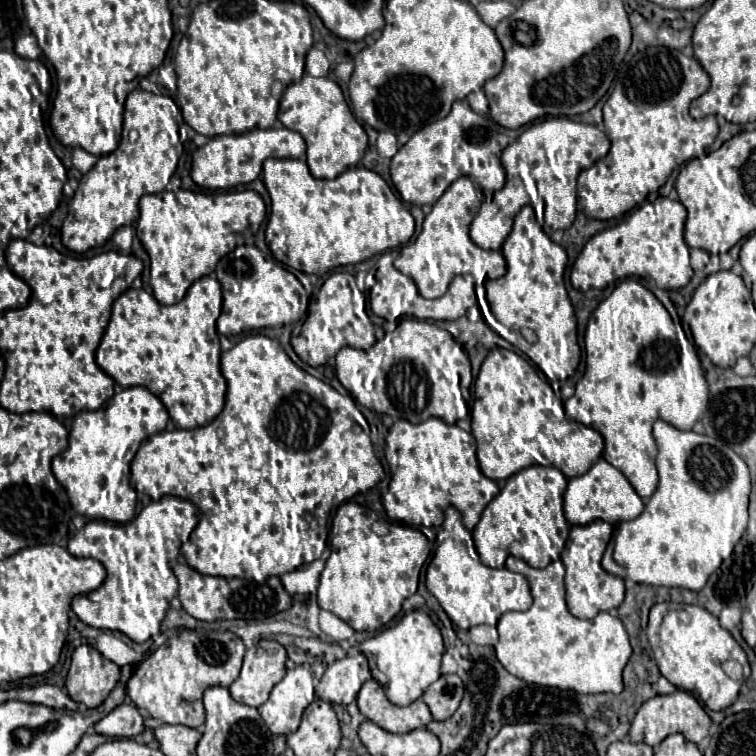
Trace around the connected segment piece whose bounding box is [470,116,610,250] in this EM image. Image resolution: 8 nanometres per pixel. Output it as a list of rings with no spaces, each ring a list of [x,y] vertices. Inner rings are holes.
[[[565,116],[550,117],[532,124],[520,134],[520,138],[504,148],[502,166],[506,170],[506,184],[502,190],[496,190],[498,192],[482,190],[484,200],[470,224],[470,238],[484,250],[500,250],[512,230],[514,216],[520,206],[526,206],[528,202],[541,226],[545,223],[545,212],[548,226],[545,232],[570,228],[576,218],[576,178],[580,170],[590,168],[596,160],[604,158],[608,150],[610,140],[592,124],[574,122]]]

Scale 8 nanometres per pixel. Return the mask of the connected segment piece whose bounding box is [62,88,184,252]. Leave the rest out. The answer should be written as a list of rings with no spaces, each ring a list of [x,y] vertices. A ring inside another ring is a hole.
[[[142,88],[130,92],[126,98],[126,110],[123,116],[123,128],[120,144],[112,154],[100,156],[96,166],[82,176],[76,190],[68,215],[62,224],[62,244],[72,252],[86,252],[90,248],[102,246],[116,228],[132,226],[138,220],[138,200],[144,194],[156,194],[165,190],[177,168],[179,159],[184,152],[183,143],[179,137],[179,124],[175,116],[180,113],[176,102],[166,95],[156,95]]]

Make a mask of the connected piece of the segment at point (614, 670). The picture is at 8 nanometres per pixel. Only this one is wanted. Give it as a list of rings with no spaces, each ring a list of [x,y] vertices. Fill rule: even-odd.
[[[510,556],[506,568],[526,576],[534,604],[526,612],[506,612],[498,620],[498,662],[514,676],[540,686],[566,688],[580,694],[622,692],[622,670],[632,654],[628,634],[620,618],[600,612],[592,620],[572,616],[564,602],[564,564],[552,562],[546,568],[532,568]]]

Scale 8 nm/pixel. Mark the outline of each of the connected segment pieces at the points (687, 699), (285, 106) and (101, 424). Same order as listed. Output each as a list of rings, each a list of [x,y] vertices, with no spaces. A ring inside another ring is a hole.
[[[676,690],[674,694],[666,694],[666,696],[660,694],[660,696],[646,700],[640,706],[640,710],[636,712],[628,736],[630,736],[630,742],[646,742],[650,746],[658,746],[666,736],[670,736],[674,732],[682,732],[686,736],[686,740],[698,744],[708,734],[710,724],[712,724],[712,720],[704,712],[704,708],[698,704],[698,700],[686,690]]]
[[[304,74],[302,80],[290,84],[280,98],[278,119],[306,140],[306,164],[314,178],[336,178],[346,168],[356,166],[366,152],[368,136],[350,112],[340,86],[330,78],[312,78]]]
[[[142,386],[124,388],[98,410],[78,412],[72,420],[68,448],[52,460],[52,472],[64,486],[72,508],[92,520],[130,522],[136,510],[136,490],[130,486],[130,462],[148,436],[162,432],[168,422],[164,404]]]

